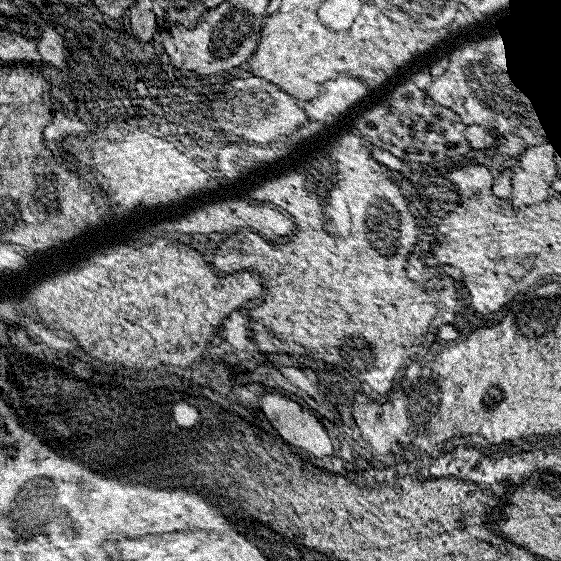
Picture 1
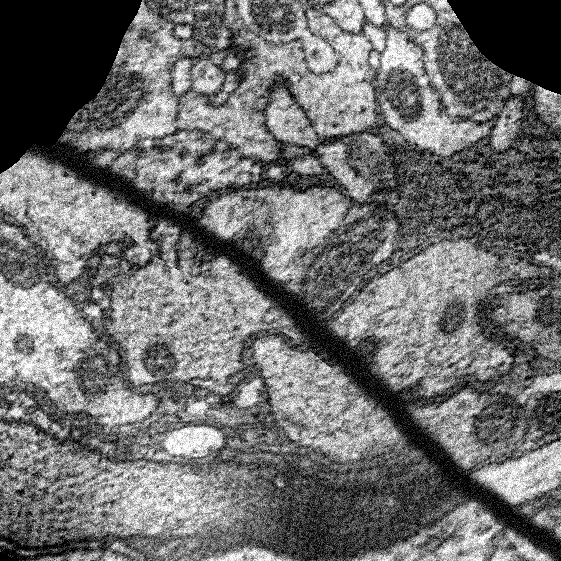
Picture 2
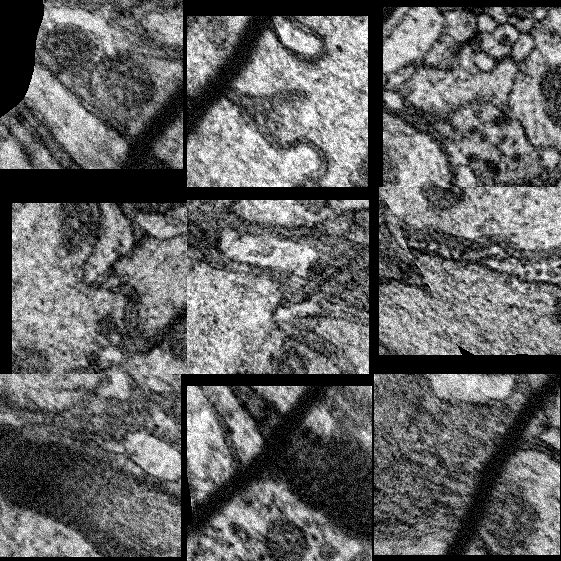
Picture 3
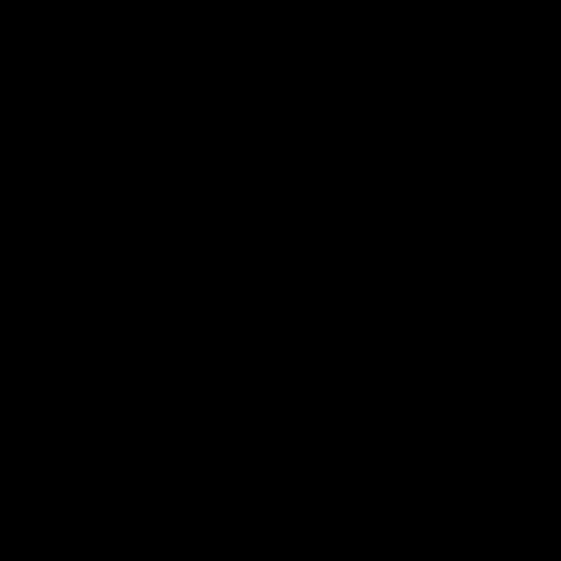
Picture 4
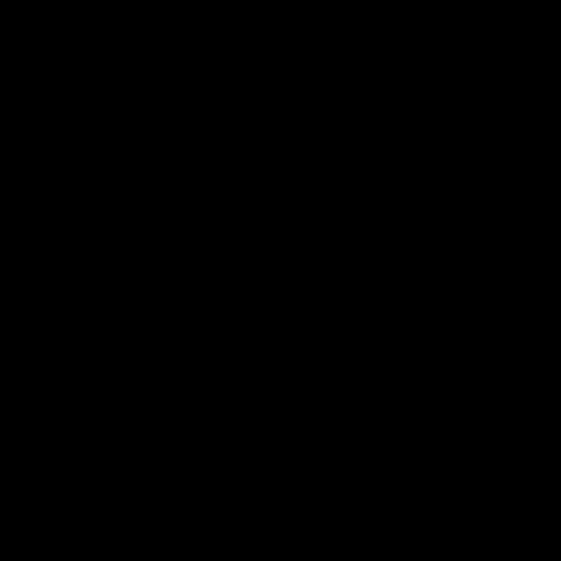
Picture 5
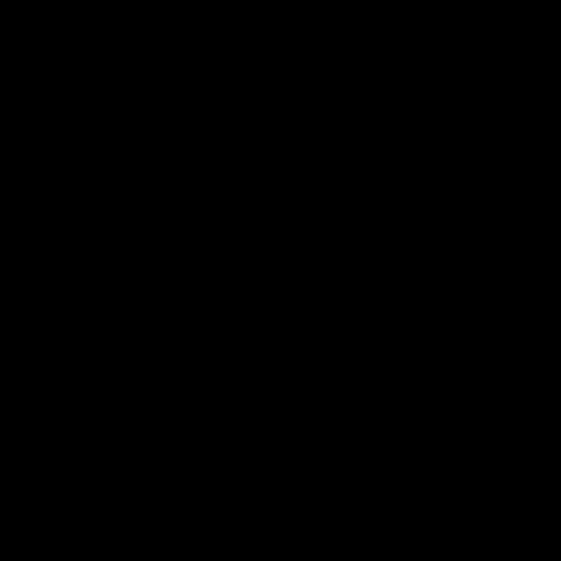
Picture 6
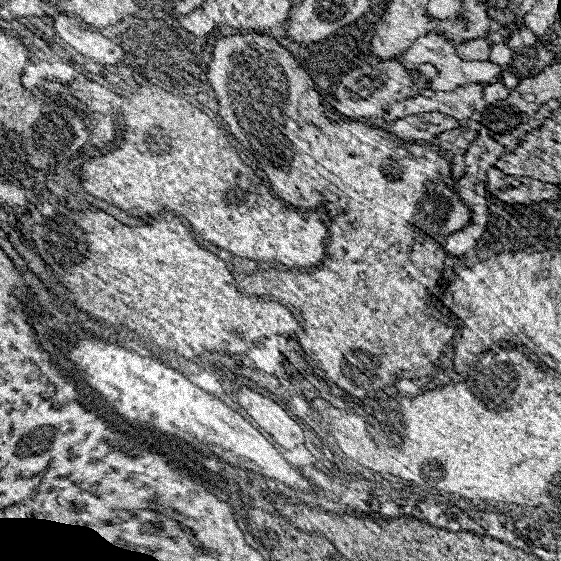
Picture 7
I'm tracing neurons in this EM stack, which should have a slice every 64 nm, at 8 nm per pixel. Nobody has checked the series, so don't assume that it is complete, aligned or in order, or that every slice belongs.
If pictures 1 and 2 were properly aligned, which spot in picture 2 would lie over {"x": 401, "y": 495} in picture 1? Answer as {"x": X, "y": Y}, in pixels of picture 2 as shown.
{"x": 78, "y": 456}

